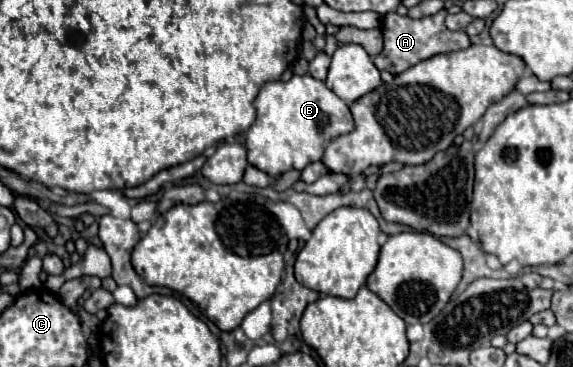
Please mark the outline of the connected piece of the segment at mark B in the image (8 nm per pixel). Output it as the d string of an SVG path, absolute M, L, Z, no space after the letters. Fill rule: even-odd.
M293 76L289 82L265 82L255 98L257 120L247 130L245 148L249 164L259 170L279 176L291 168L303 170L309 162L323 156L323 142L353 130L353 118L347 104L313 76Z

